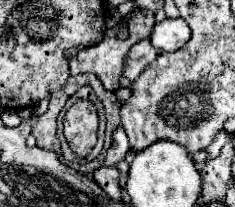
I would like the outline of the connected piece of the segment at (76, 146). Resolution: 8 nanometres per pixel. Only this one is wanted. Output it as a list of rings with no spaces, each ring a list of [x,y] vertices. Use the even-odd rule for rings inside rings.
[[[78,100],[64,116],[64,136],[78,158],[86,158],[96,146],[98,115],[90,100]]]

